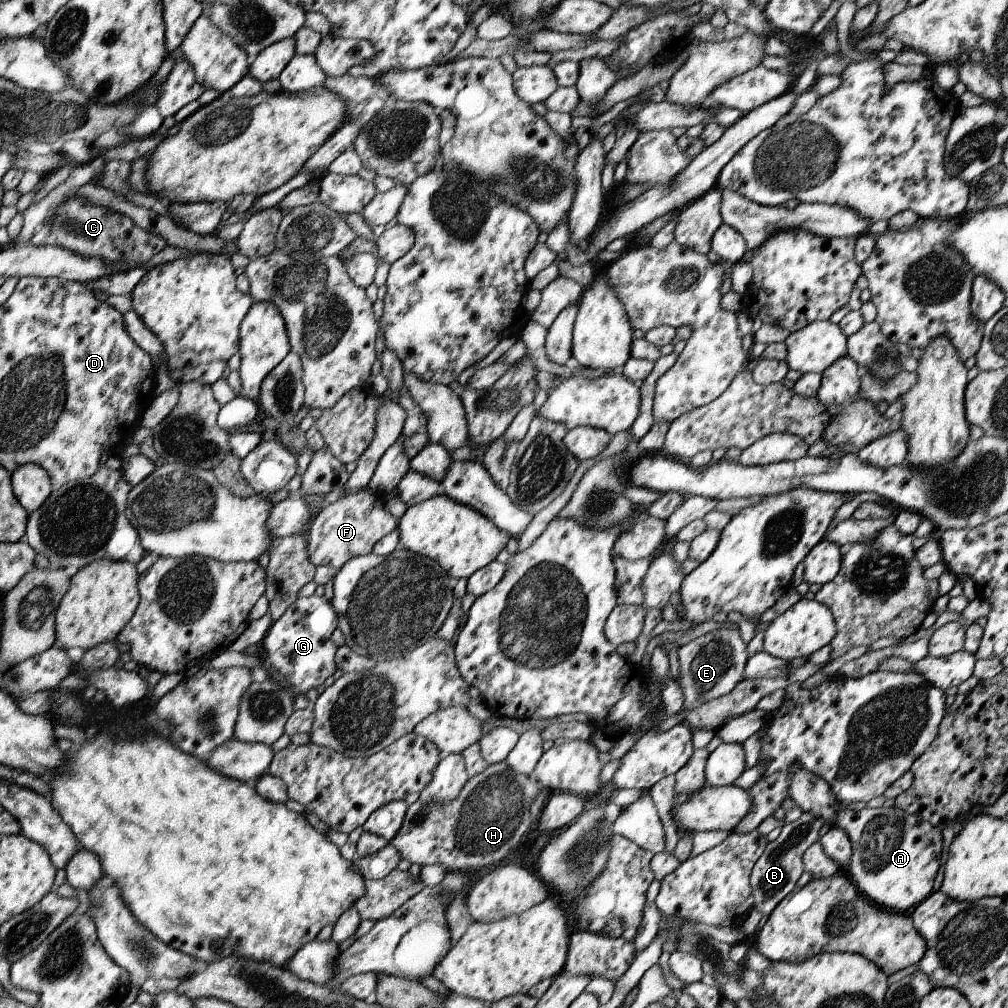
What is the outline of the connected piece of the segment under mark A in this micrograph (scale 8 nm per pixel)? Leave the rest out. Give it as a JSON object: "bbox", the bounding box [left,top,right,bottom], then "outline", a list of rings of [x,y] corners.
{"bbox":[789,763,942,913],"outline":[[[799,763],[793,764],[790,772],[789,796],[795,805],[805,813],[821,818],[824,824],[831,823],[832,827],[848,834],[853,853],[844,872],[857,886],[860,894],[885,910],[906,913],[934,892],[942,852],[940,829],[896,806],[867,806],[857,811],[841,807],[825,780],[801,769]]]}

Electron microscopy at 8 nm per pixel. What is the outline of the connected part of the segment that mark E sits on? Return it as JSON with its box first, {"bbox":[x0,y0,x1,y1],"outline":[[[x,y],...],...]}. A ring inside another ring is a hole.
{"bbox":[678,628,750,710],"outline":[[[721,628],[719,631],[706,633],[678,649],[679,666],[678,686],[682,688],[684,702],[682,710],[694,710],[730,694],[738,682],[746,679],[744,667],[750,658],[747,644],[742,641],[738,629]]]}

